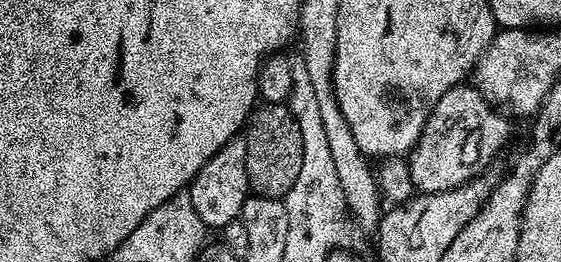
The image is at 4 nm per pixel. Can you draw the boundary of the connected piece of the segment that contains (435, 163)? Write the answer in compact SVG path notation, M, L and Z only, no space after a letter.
M471 84L449 88L437 104L433 104L425 128L411 150L405 165L414 189L420 195L449 192L472 182L503 150L511 134L508 115L492 108Z

